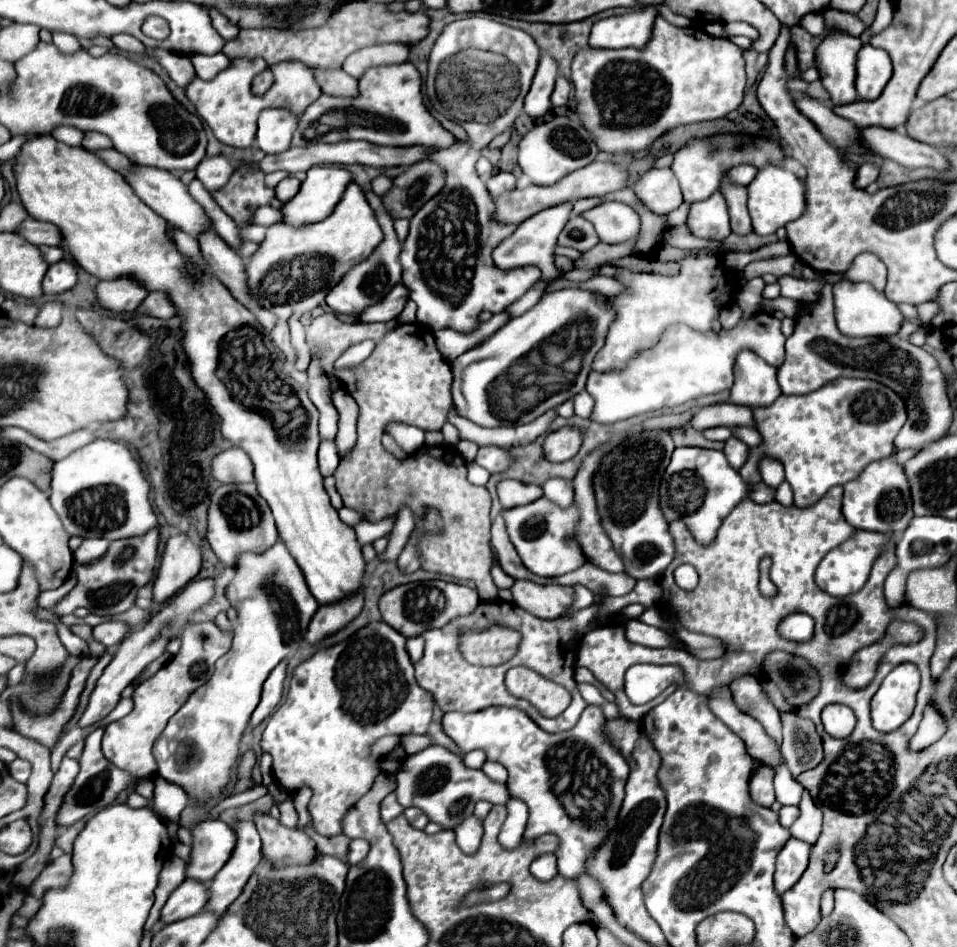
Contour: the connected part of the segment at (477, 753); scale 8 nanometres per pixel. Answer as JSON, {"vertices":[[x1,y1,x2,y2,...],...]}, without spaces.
{"vertices":[[473,750,463,756,463,762,467,764,467,768,481,768,485,760,487,760,487,754,483,750]]}

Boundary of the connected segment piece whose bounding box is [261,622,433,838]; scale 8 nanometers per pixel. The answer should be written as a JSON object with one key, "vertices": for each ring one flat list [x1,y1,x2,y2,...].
{"vertices":[[371,622,369,626,361,628,359,634,351,636,347,642,341,642,341,644,337,644,333,648,327,648,327,650,319,650,315,656,311,656,307,662,303,662,303,664,299,664,295,668,293,680,291,680,291,686,289,686,289,694,287,694,287,702,269,718,269,724,267,724,265,732,263,732,261,748,273,756,273,776,275,776,275,780,279,784,283,784,283,788,287,788,287,792,295,794,303,786,309,786,313,790,313,798,311,798,313,828,315,828,317,834,331,838,331,836,343,834,341,822,343,822,345,814,357,804,357,800,361,800,371,790,371,784,375,782,375,776,379,776,379,772,381,772,379,758,371,756,371,746,381,736,389,736,389,734,395,734,395,736,403,736,403,734,425,734,427,728,429,728,431,716,433,716,433,696,415,682,413,662,411,662,411,658,407,656,407,650,405,650,405,638,397,630,393,630,389,624,385,624,385,622]]}

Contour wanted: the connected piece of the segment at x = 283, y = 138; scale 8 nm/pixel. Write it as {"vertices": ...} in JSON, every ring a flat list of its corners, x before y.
{"vertices":[[267,108,259,114,259,130,255,144,265,154,285,152,291,144,291,136,297,128,299,116,289,108]]}

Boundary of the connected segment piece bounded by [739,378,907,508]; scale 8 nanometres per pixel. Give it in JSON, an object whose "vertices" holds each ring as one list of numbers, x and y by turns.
{"vertices":[[837,378,815,392,803,396,779,396,771,406,753,408,753,420,763,442,755,448,749,448,749,456,741,466,739,474,749,484,757,484,761,480,761,474,757,470,759,462,763,458,779,460,785,468,785,480,793,488,795,506,803,508,819,502,829,488,855,480,863,472,863,468,867,468,867,464,871,464,873,460,887,458,893,452,893,440,897,432,907,420,907,410,903,400,891,388,879,382]]}

